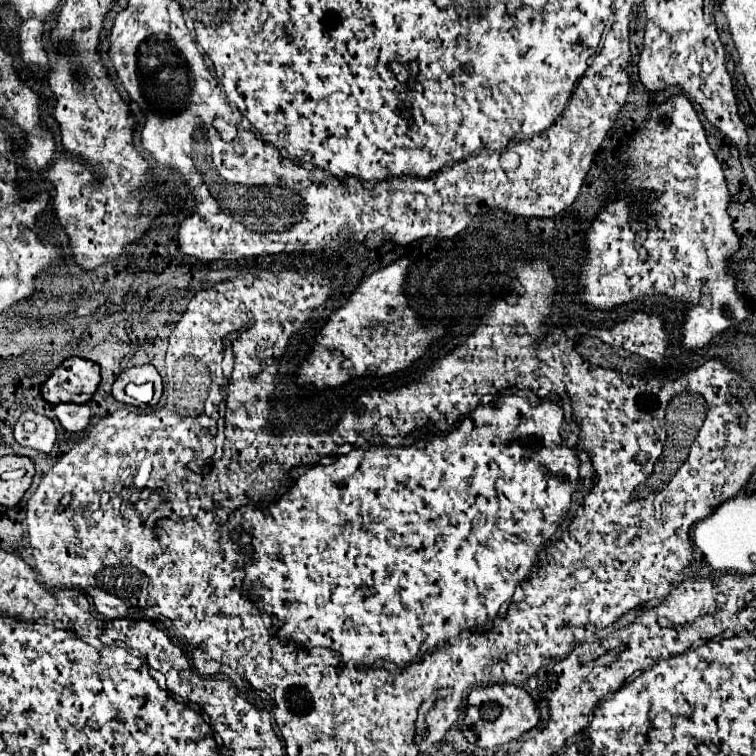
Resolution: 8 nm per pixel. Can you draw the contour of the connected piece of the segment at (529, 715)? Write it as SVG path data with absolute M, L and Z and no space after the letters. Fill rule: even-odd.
M496 684L490 688L478 688L478 690L470 692L470 696L466 700L466 716L464 716L462 732L470 744L476 744L480 748L494 748L494 746L520 738L524 732L532 730L538 722L540 722L538 708L524 688L518 688L514 684ZM488 702L494 702L500 706L500 716L496 720L482 718L482 706Z

